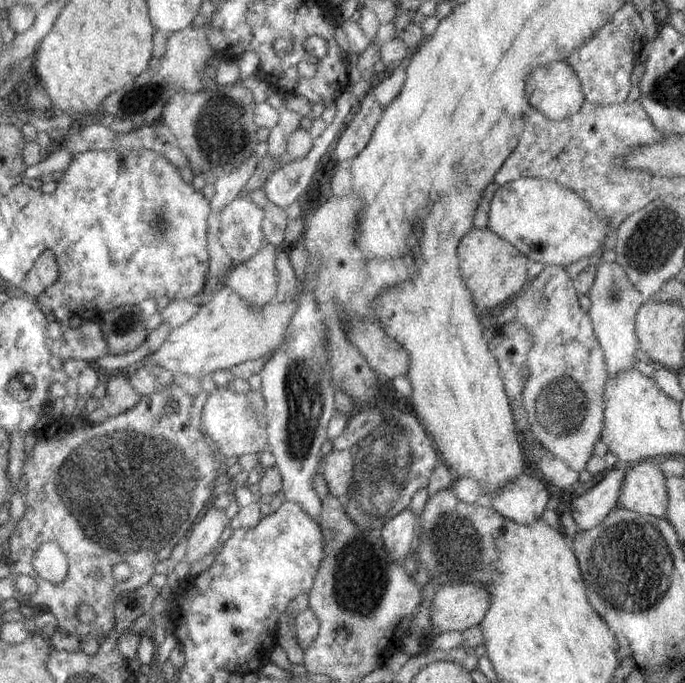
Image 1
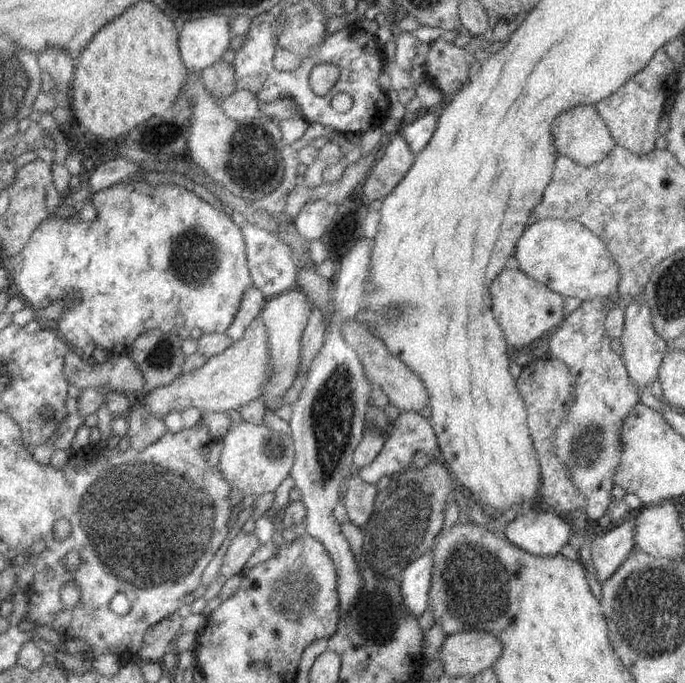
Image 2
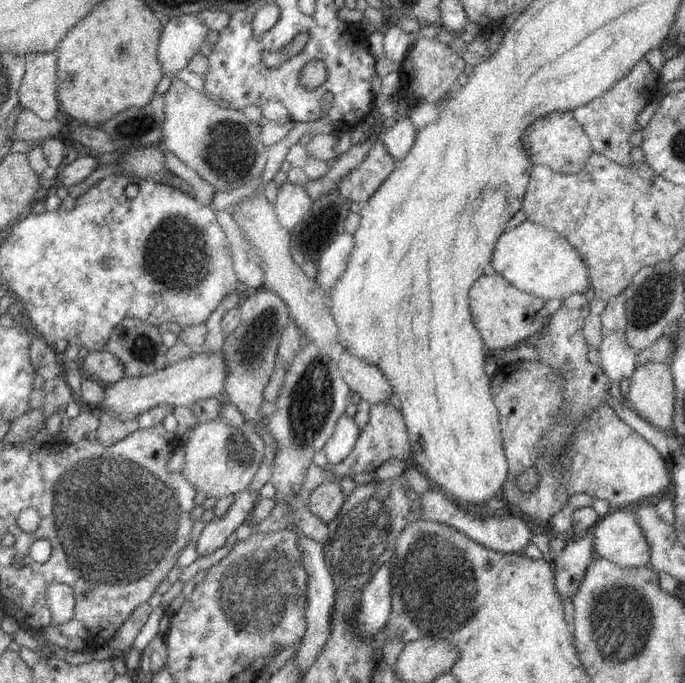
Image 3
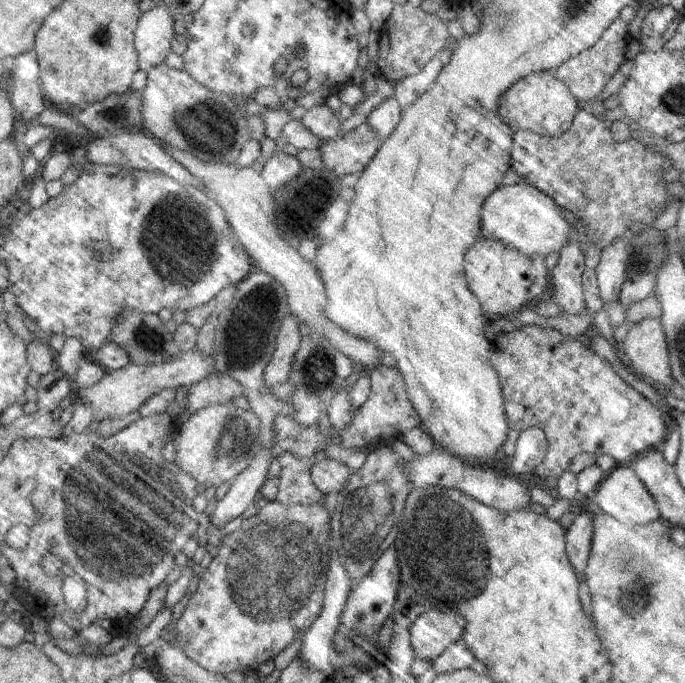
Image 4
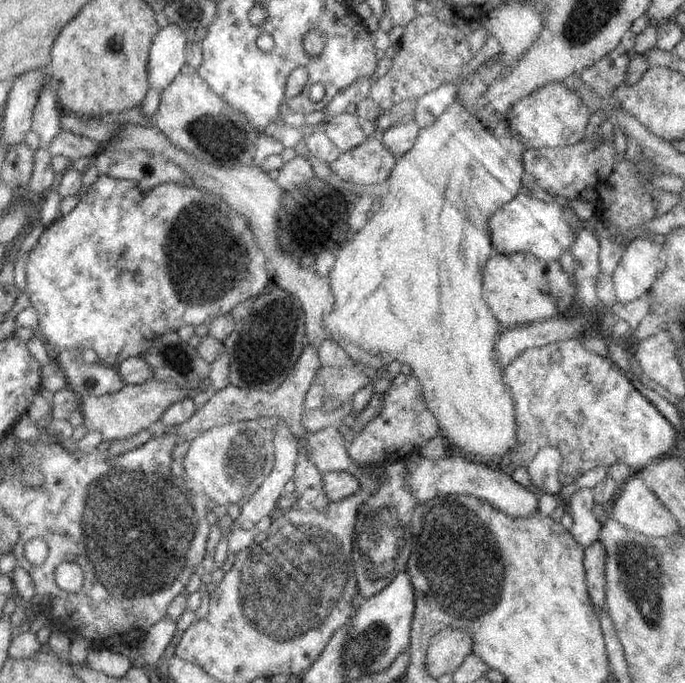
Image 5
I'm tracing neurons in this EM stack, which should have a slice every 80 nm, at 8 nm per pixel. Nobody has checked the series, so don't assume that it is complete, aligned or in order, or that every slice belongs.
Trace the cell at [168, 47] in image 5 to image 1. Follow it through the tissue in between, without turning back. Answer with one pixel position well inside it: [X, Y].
[173, 6]

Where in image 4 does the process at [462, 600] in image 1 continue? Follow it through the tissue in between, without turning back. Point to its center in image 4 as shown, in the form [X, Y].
[433, 631]

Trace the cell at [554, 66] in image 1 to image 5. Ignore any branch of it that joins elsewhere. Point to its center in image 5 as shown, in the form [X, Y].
[552, 117]

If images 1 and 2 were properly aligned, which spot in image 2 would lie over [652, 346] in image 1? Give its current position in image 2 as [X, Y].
[680, 389]

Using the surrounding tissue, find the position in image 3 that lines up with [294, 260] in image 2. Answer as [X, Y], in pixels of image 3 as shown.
[273, 256]

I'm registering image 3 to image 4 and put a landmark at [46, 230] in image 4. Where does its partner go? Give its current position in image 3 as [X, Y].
[52, 238]

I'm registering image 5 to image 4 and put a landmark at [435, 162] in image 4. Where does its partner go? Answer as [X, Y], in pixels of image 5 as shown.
[453, 173]

